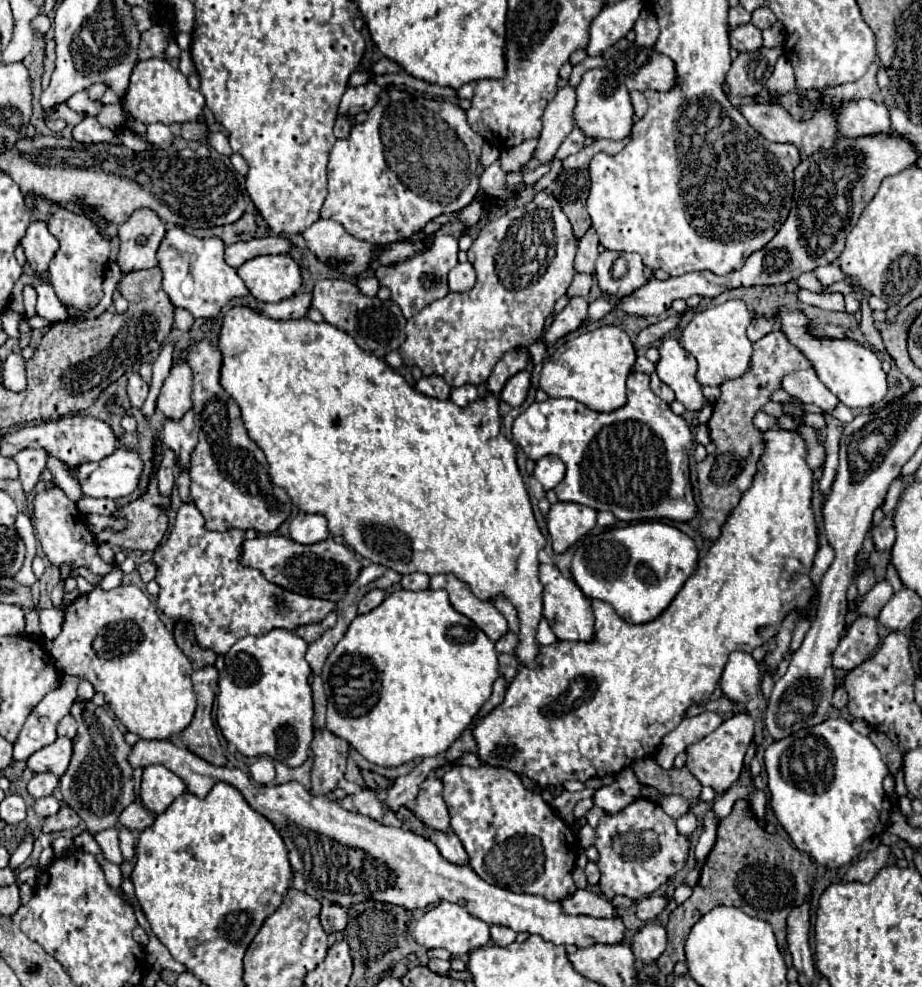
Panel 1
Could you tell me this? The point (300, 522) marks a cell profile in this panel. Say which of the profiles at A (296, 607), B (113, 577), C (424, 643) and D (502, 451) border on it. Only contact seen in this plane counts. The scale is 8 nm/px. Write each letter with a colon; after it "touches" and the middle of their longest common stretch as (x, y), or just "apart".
A: apart
B: apart
C: apart
D: touches (322, 515)

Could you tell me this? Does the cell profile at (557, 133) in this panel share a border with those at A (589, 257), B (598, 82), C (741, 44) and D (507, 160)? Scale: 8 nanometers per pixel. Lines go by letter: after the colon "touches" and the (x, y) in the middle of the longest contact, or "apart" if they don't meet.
A: apart
B: touches (575, 107)
C: apart
D: touches (532, 154)

